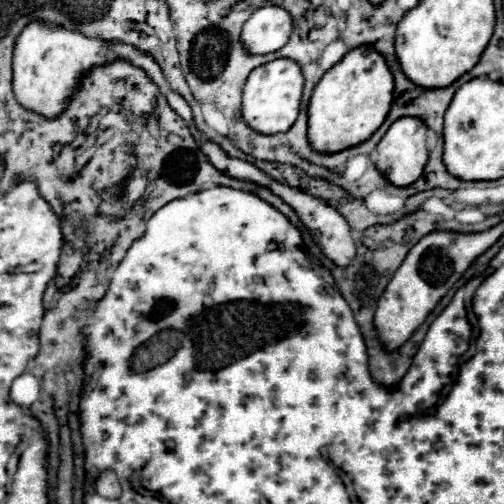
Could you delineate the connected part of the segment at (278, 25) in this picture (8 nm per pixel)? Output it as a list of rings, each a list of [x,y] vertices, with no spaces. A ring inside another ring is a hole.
[[[263,6],[247,22],[241,42],[253,54],[267,54],[283,48],[293,32],[293,18],[281,6]]]

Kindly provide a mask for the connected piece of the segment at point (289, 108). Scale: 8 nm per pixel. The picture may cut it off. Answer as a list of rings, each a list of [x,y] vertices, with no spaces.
[[[277,58],[267,64],[257,66],[245,84],[243,90],[243,118],[245,122],[261,134],[279,134],[287,132],[299,114],[301,92],[303,92],[303,72],[299,64],[291,58]]]

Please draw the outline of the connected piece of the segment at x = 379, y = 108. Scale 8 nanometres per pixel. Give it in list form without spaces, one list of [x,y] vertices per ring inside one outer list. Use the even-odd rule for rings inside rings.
[[[371,46],[349,50],[329,68],[309,102],[309,142],[317,152],[339,152],[365,142],[385,120],[393,102],[393,74],[383,54]]]

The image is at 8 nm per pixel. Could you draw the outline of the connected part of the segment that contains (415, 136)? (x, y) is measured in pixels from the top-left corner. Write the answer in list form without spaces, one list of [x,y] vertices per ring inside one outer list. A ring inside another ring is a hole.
[[[401,116],[397,118],[387,134],[381,138],[377,144],[377,154],[375,154],[375,164],[381,170],[381,174],[393,182],[395,186],[409,186],[413,180],[417,180],[425,168],[427,162],[427,146],[425,146],[425,134],[427,126],[421,118],[413,116]]]

